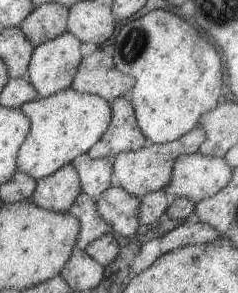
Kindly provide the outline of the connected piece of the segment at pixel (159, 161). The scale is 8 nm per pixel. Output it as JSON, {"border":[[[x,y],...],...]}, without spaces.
{"border":[[[195,125],[189,132],[168,143],[152,143],[148,147],[141,147],[136,151],[118,152],[112,163],[112,176],[114,184],[119,185],[125,192],[136,197],[142,197],[153,191],[164,189],[169,182],[174,160],[179,155],[197,153],[201,141],[206,139],[205,131]]]}

